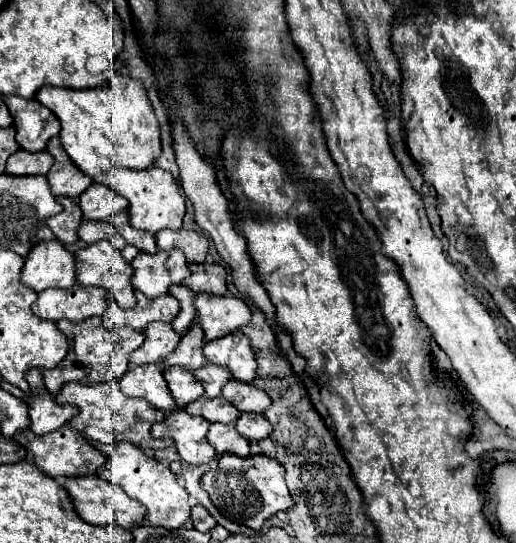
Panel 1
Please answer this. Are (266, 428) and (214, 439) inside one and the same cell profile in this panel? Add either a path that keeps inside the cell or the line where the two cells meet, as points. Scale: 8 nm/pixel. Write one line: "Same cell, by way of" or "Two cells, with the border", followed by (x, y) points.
Two cells, with the border (234, 423), (236, 429), (239, 431), (239, 434), (242, 434), (245, 438), (247, 438), (247, 440), (250, 443), (254, 445)

